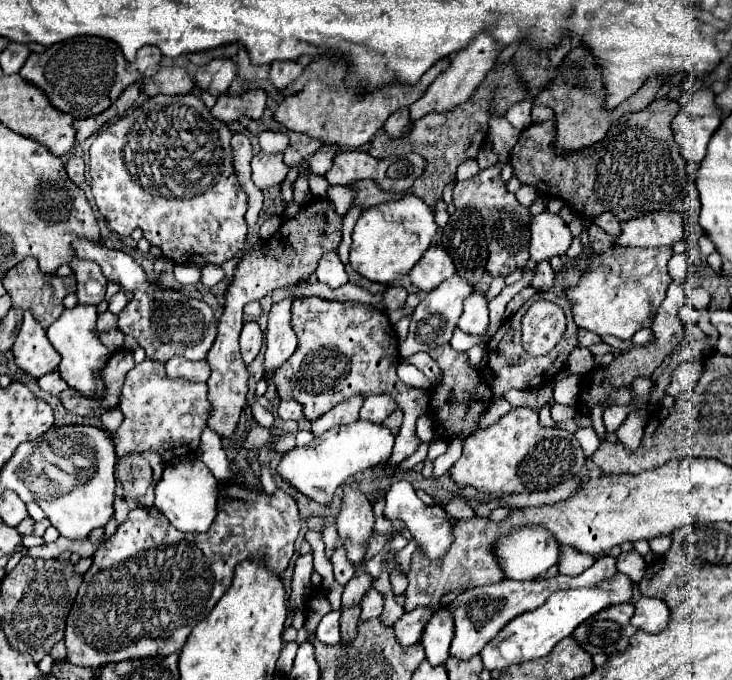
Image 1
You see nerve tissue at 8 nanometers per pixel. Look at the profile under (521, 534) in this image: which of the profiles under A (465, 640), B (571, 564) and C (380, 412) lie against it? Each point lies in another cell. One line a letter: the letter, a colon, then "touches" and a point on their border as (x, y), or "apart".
A: touches (522, 579)
B: touches (559, 554)
C: apart

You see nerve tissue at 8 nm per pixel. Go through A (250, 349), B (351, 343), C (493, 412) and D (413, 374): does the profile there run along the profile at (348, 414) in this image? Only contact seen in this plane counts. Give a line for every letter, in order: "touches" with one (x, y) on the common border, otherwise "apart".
A: apart
B: touches (337, 404)
C: apart
D: apart

